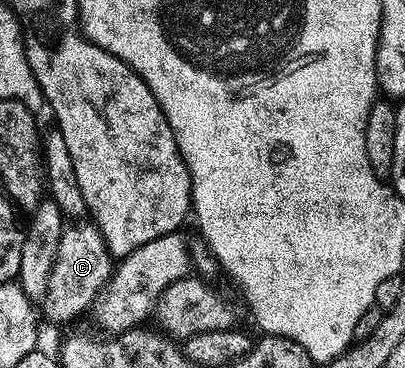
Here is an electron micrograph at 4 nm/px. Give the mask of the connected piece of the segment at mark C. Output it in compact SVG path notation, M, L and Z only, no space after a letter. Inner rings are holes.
M71 224L61 236L55 263L48 278L47 291L41 299L41 314L51 322L71 322L92 309L95 297L111 279L113 259L94 225Z

